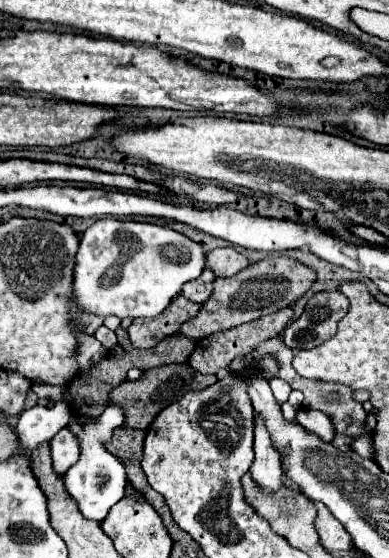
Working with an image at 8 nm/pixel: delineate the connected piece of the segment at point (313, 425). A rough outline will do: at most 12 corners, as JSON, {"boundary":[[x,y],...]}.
{"boundary":[[312,409],[298,411],[298,423],[320,441],[336,437],[328,415]]}

